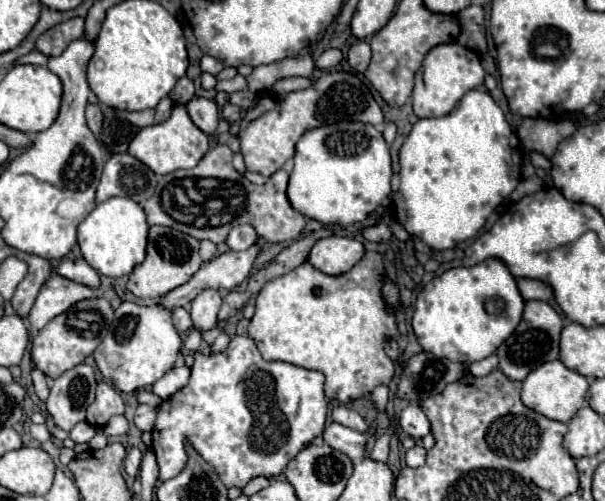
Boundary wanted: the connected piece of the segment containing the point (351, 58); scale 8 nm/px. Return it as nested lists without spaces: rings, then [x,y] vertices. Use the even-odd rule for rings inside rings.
[[[357,41],[355,45],[351,45],[351,49],[347,53],[347,61],[349,61],[349,65],[355,71],[363,73],[369,67],[369,63],[371,63],[371,49],[369,49],[369,45],[365,41]]]

